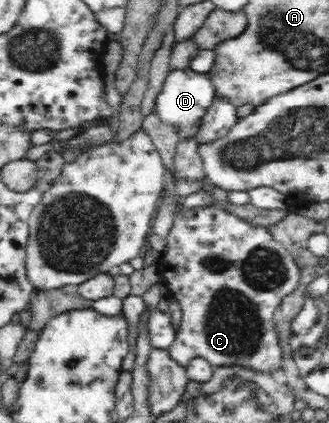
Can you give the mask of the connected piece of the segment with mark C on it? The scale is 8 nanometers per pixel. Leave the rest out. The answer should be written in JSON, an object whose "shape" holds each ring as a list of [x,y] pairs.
{"shape":[[[218,206],[175,213],[174,226],[167,237],[165,254],[155,263],[162,270],[187,269],[187,279],[179,279],[179,293],[168,293],[179,300],[181,315],[176,339],[166,349],[176,365],[185,368],[190,359],[202,357],[212,366],[217,364],[245,364],[259,370],[278,373],[281,358],[277,334],[273,327],[273,312],[280,301],[295,290],[300,269],[291,252],[273,237],[268,227],[245,218],[226,213]]]}

